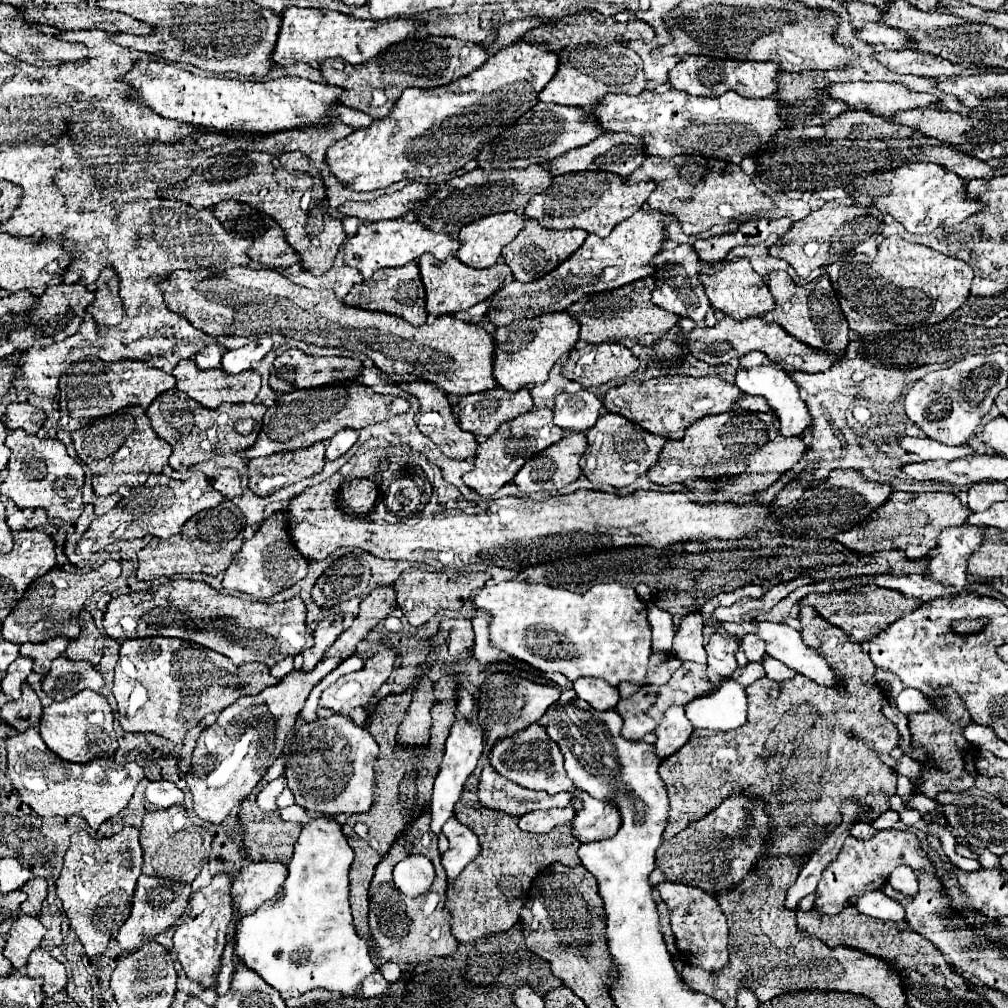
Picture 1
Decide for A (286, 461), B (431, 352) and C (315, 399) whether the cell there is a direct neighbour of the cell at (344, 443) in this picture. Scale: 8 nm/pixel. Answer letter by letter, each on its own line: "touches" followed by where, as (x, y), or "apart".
A: touches (324, 450)
B: apart
C: touches (340, 430)

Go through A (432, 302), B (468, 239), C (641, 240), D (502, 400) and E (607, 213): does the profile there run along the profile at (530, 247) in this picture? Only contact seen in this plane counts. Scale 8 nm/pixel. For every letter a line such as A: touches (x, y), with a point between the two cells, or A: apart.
A: touches (509, 267)
B: touches (514, 237)
C: touches (555, 268)
D: apart
E: touches (556, 229)

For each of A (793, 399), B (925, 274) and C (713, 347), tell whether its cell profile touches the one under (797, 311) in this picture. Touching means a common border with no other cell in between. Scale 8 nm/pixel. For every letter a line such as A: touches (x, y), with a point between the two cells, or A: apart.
A: apart
B: touches (838, 301)
C: touches (799, 339)

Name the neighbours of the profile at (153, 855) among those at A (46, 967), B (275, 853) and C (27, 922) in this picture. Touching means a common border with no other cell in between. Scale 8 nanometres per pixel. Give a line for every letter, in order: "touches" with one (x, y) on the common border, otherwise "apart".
A: apart
B: apart
C: apart

